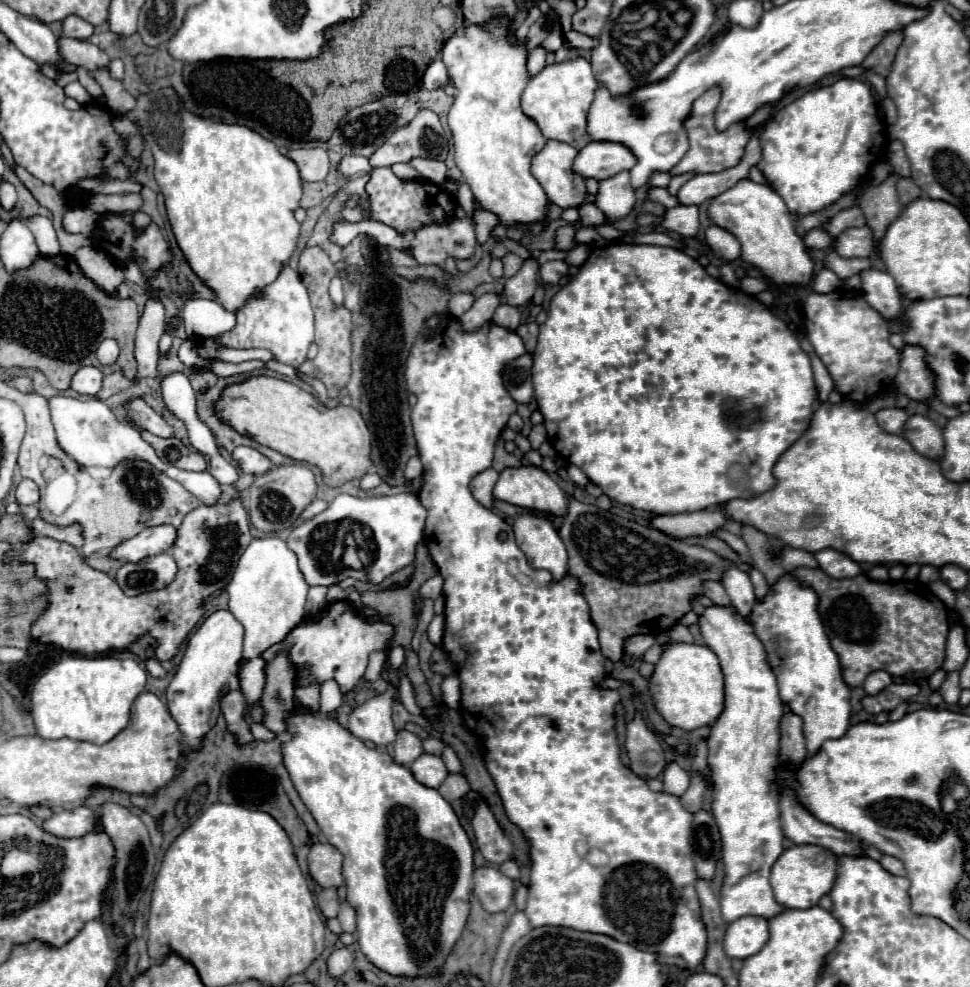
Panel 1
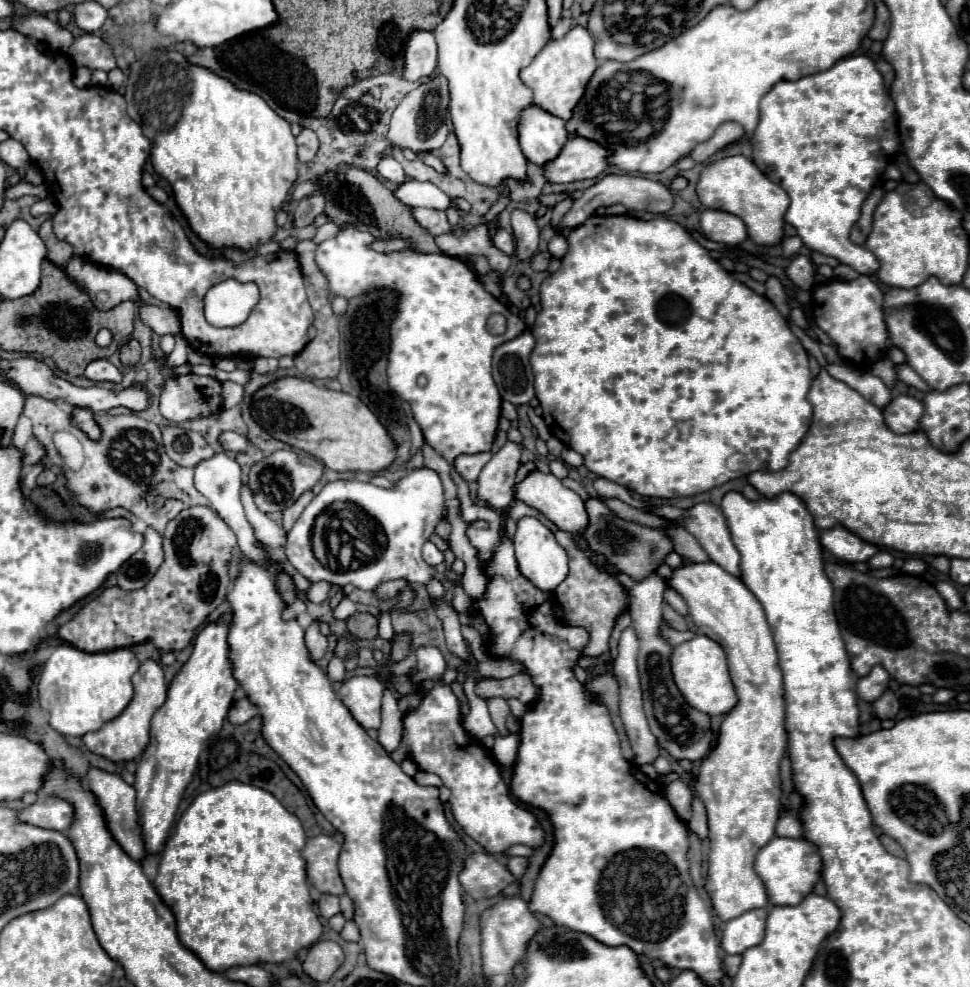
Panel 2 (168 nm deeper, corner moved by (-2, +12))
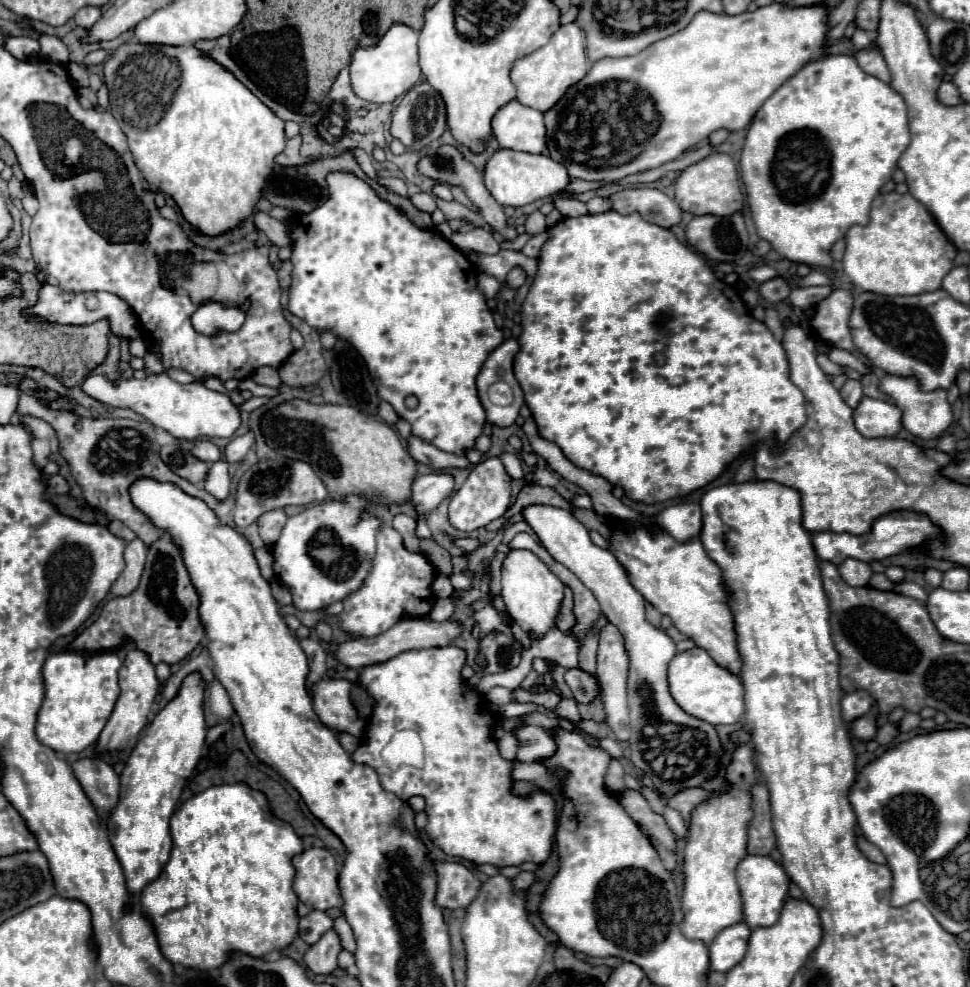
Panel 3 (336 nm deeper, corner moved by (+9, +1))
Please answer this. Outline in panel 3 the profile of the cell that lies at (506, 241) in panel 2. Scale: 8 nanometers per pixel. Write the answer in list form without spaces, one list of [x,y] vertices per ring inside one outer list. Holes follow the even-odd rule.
[[[473,229],[469,233],[453,233],[449,241],[461,251],[477,251],[485,255],[495,255],[499,251],[499,243],[485,229]]]

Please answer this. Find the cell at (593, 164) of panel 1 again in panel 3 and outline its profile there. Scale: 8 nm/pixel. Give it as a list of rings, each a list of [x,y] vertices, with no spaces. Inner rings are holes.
[[[513,149],[495,151],[489,157],[489,161],[485,163],[483,177],[485,177],[485,185],[491,191],[491,195],[495,197],[495,201],[499,205],[511,205],[511,207],[521,207],[521,205],[533,203],[537,199],[551,197],[557,191],[563,191],[565,185],[569,183],[565,165],[559,165],[549,155],[533,155],[533,153],[513,151]]]

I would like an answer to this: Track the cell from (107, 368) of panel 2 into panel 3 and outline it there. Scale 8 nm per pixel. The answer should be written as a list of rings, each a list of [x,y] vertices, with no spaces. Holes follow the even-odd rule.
[[[167,373],[159,375],[149,375],[145,379],[117,379],[117,381],[107,381],[101,375],[89,375],[81,389],[111,407],[125,407],[133,409],[141,417],[149,419],[155,427],[169,431],[177,439],[199,439],[199,437],[233,437],[235,431],[241,425],[241,413],[237,405],[229,399],[225,393],[217,393],[207,389],[203,383],[187,383],[181,385],[173,381]]]

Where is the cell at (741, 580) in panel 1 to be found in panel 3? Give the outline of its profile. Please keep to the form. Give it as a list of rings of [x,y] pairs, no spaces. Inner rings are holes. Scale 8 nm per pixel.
[[[697,503],[669,505],[657,515],[657,525],[671,533],[677,541],[687,541],[699,537],[701,513]]]

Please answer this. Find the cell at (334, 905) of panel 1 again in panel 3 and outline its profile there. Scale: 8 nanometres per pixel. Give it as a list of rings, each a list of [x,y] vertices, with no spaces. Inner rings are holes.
[[[311,911],[309,915],[301,917],[301,921],[299,921],[299,937],[305,943],[313,945],[331,927],[333,927],[333,919],[329,919],[325,911]]]

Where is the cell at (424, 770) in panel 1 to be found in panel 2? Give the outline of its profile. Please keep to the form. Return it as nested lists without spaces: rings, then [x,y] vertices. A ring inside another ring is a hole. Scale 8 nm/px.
[[[418,770],[416,772],[416,776],[414,776],[414,780],[418,782],[418,784],[422,784],[422,786],[442,786],[442,778],[438,778],[436,774],[430,774],[430,772],[424,772],[424,770]]]

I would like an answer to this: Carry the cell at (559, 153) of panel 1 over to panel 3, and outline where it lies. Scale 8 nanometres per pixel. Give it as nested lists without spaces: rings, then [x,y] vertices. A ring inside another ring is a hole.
[[[517,99],[499,109],[491,121],[495,139],[503,149],[525,153],[545,151],[545,125],[543,113],[521,105]]]

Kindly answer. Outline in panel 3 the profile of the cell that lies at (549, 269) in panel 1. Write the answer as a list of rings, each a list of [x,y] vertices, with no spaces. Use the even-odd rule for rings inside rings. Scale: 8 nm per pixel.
[[[519,267],[511,269],[511,271],[507,273],[507,279],[505,279],[505,283],[507,283],[511,289],[517,289],[517,287],[521,287],[521,285],[525,283],[525,271],[523,271],[523,269],[519,269]]]

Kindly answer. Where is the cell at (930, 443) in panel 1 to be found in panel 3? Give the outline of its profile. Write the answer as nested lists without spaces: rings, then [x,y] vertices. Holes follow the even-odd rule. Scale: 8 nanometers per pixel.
[[[863,397],[853,409],[853,423],[863,437],[893,437],[901,429],[901,409],[881,399]]]

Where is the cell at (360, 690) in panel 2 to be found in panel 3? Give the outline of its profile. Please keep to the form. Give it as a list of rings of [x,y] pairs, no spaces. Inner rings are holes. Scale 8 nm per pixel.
[[[321,679],[311,687],[313,709],[323,725],[335,731],[347,731],[363,737],[365,723],[357,717],[357,709],[349,697],[351,683],[345,679]]]

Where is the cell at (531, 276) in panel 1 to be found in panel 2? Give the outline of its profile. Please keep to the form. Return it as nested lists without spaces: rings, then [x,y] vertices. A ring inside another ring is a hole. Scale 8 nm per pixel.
[[[514,210],[512,212],[512,228],[514,228],[514,238],[516,238],[516,258],[526,262],[538,250],[536,220],[524,210]]]

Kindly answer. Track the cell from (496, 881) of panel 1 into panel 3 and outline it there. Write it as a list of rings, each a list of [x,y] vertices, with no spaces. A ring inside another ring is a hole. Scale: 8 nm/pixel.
[[[435,863],[435,873],[437,873],[435,903],[441,909],[467,907],[481,889],[481,881],[463,863]]]

